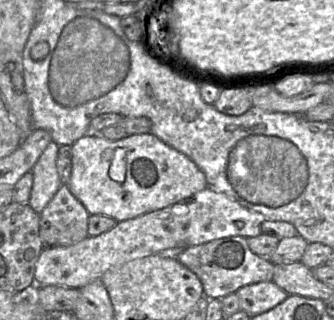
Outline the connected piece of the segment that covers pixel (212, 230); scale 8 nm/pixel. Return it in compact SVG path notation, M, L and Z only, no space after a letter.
M207 187L173 206L118 222L112 229L98 236L88 236L70 246L44 247L36 263L35 285L61 285L79 289L100 280L109 269L135 259L154 254L170 254L222 238L251 238L262 234L281 240L298 233L294 225L269 220L261 213L249 210L225 194Z

